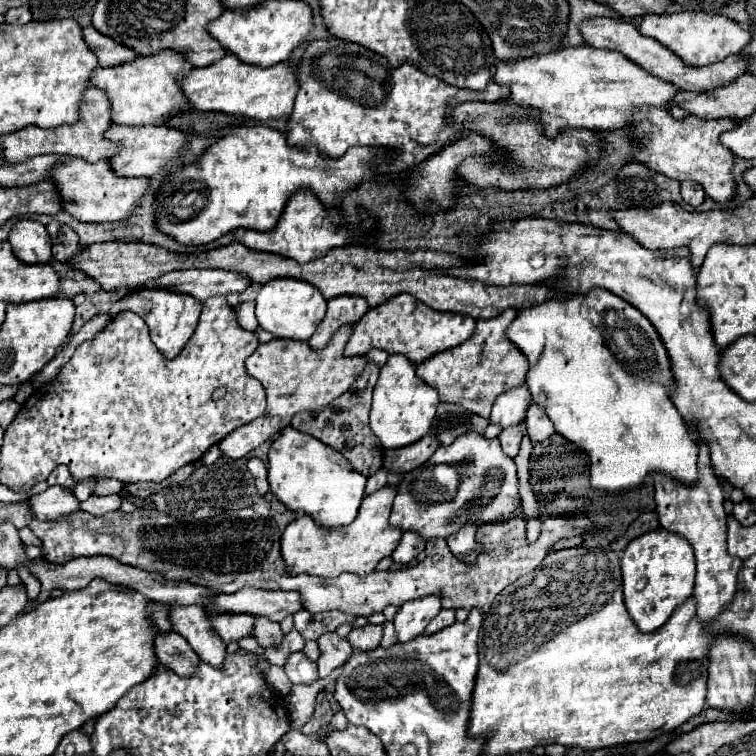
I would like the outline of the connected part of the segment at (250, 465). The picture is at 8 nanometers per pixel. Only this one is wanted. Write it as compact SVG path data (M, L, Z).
M251 458L249 462L247 462L247 470L253 474L253 478L257 480L257 490L261 492L261 494L267 494L267 490L269 490L269 484L267 484L267 466L263 464L263 460L259 460L259 458Z

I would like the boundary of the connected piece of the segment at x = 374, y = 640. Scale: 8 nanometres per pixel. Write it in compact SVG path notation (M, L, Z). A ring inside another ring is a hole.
M365 624L363 628L353 628L347 636L353 650L359 650L359 652L375 650L381 638L383 638L383 628L379 624Z

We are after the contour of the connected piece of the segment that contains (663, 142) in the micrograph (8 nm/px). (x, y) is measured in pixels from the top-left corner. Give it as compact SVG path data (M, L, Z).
M649 108L649 112L637 112L637 124L633 124L635 136L639 138L639 152L633 154L633 160L649 164L649 168L679 182L697 182L709 198L727 206L737 192L737 184L733 182L735 154L719 142L719 136L735 126L737 122L733 120L701 120L697 116L675 120L663 108Z

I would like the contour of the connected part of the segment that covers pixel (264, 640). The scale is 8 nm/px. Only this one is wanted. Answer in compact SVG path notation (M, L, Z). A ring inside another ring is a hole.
M253 616L255 618L255 626L253 626L253 636L259 642L259 646L263 648L277 648L285 634L279 628L279 622L271 622L265 616Z

